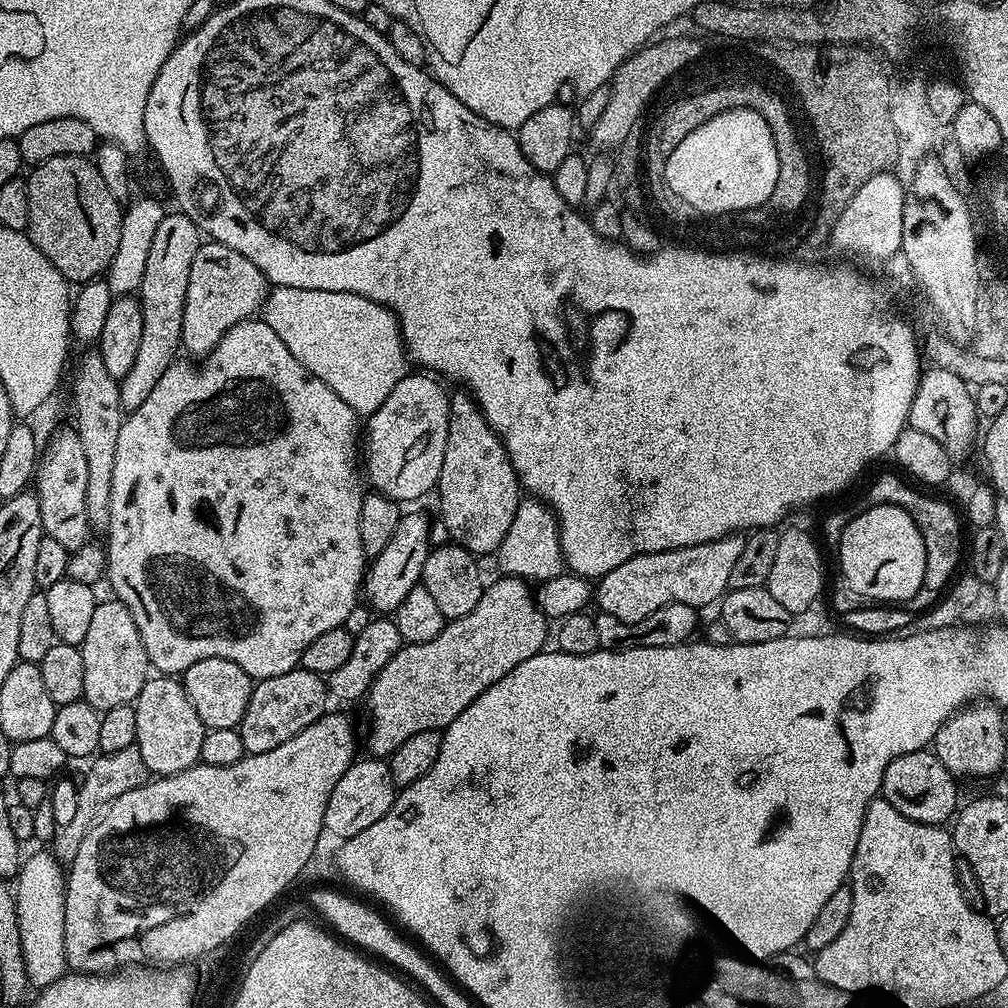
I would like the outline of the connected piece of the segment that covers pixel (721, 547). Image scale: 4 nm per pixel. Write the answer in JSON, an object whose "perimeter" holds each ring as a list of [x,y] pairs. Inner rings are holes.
{"perimeter":[[[733,534],[698,546],[638,554],[622,562],[622,566],[614,566],[610,574],[599,577],[594,588],[595,607],[614,614],[614,618],[622,618],[622,622],[642,622],[642,618],[662,610],[662,606],[689,604],[700,610],[703,604],[715,605],[729,591],[730,574],[742,555],[744,541],[743,535]]]}

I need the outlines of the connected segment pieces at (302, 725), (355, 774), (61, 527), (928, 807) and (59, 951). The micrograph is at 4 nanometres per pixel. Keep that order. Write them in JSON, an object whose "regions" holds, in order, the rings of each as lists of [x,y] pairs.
{"regions":[[[[299,666],[286,674],[278,674],[278,678],[259,681],[252,689],[246,714],[238,725],[245,753],[262,754],[274,750],[274,746],[282,746],[282,742],[306,730],[306,726],[325,715],[328,700],[330,693],[325,677]]],[[[380,758],[357,759],[338,778],[334,790],[330,794],[330,802],[326,802],[326,814],[324,815],[324,832],[327,835],[337,836],[337,841],[343,842],[354,834],[362,834],[366,826],[374,826],[382,814],[392,809],[396,801],[398,785],[390,774],[387,763]]],[[[68,426],[68,428],[60,428],[56,432],[56,437],[52,440],[52,445],[47,445],[46,451],[41,455],[38,461],[38,467],[36,469],[36,475],[34,477],[34,491],[38,498],[38,506],[42,510],[42,526],[44,527],[44,535],[54,538],[54,542],[60,543],[62,546],[66,546],[66,550],[69,554],[77,552],[82,545],[89,543],[90,529],[88,527],[88,516],[84,513],[86,510],[86,454],[82,451],[82,438],[78,438],[75,427]]],[[[921,750],[894,758],[894,762],[886,766],[880,790],[882,799],[890,802],[890,806],[894,806],[898,814],[906,814],[906,818],[914,822],[944,826],[957,815],[958,805],[961,803],[956,784],[958,784],[957,777],[953,776],[950,770],[946,770],[946,766],[942,766],[935,751]]],[[[51,851],[36,852],[21,863],[20,871],[14,880],[14,895],[17,910],[18,930],[21,932],[21,954],[25,960],[25,972],[33,989],[43,990],[69,971],[66,962],[66,910],[64,909],[64,890],[66,872],[61,861]]]]}

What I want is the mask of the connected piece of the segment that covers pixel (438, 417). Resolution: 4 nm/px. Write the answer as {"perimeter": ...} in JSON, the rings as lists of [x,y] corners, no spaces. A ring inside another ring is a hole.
{"perimeter":[[[406,374],[386,394],[386,402],[378,406],[371,416],[367,417],[368,424],[368,472],[366,468],[366,480],[375,491],[383,496],[389,496],[391,500],[405,502],[404,500],[416,500],[424,496],[428,491],[435,489],[440,483],[442,474],[442,454],[446,454],[446,434],[448,433],[448,401],[449,393],[444,393],[441,381],[432,374],[420,374],[424,376],[412,376]]]}

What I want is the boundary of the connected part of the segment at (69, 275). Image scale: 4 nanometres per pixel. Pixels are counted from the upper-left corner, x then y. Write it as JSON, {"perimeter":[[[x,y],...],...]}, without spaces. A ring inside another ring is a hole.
{"perimeter":[[[63,156],[62,158],[50,158],[50,162],[42,162],[35,165],[31,169],[32,172],[26,176],[26,183],[28,186],[28,197],[30,198],[30,222],[26,229],[27,236],[32,239],[34,246],[38,246],[38,250],[42,254],[46,254],[46,258],[52,263],[57,270],[64,276],[65,280],[71,282],[73,285],[79,286],[87,284],[89,280],[95,280],[105,275],[104,271],[111,266],[120,254],[120,239],[122,238],[122,230],[124,229],[125,213],[122,211],[122,206],[114,200],[113,195],[110,194],[109,187],[106,186],[105,179],[102,178],[99,170],[97,170],[95,163],[86,156]]]}

